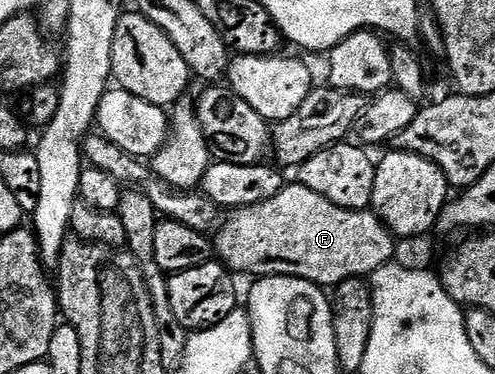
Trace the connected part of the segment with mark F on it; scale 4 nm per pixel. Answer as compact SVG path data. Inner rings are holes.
M297 181L288 182L269 201L236 207L228 215L231 216L228 219L226 216L214 232L214 254L232 272L244 271L250 277L288 275L316 283L320 289L334 289L346 279L370 277L374 271L396 258L396 236L388 231L387 226L374 213L370 210L350 211L334 207L332 203L325 201L325 197L313 193L313 189L305 189L305 185Z

